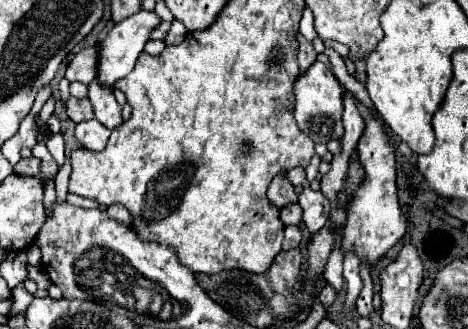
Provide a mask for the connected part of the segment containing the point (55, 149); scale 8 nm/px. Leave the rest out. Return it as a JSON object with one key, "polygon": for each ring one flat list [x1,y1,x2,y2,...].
{"polygon":[[60,133,53,134,46,146,54,159,56,159,58,166,62,166,67,158,65,154,65,142,62,135]]}

